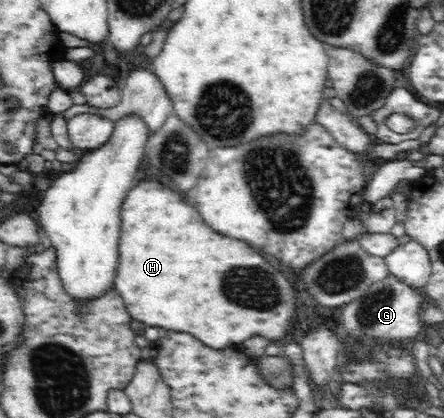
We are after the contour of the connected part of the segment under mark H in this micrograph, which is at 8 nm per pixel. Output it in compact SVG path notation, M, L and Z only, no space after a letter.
M152 179L133 184L121 205L118 271L114 277L115 289L123 298L127 311L146 326L166 327L168 332L192 333L214 349L242 343L254 333L280 339L282 333L290 331L294 317L294 289L288 279L278 271L274 262L256 253L252 246L248 247L244 241L226 241L228 237L210 233L202 221L187 197L170 185Z

